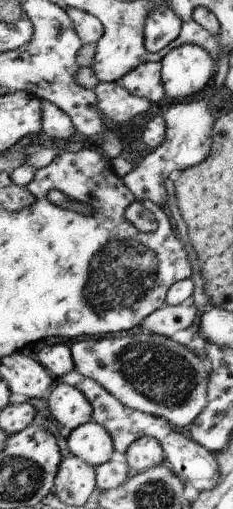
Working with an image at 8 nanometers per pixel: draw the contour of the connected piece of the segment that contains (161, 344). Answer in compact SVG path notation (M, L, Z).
M142 331L135 335L113 334L101 339L83 339L70 345L74 369L84 377L99 383L125 407L161 417L173 427L185 427L196 422L195 417L203 413L207 404L207 371L203 361L191 349L171 338Z

